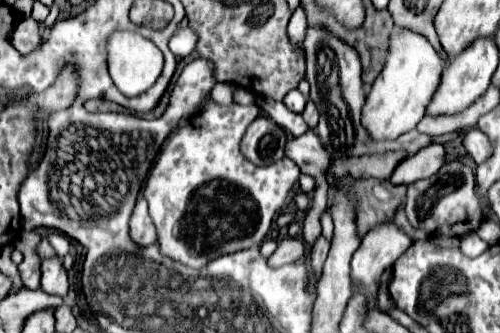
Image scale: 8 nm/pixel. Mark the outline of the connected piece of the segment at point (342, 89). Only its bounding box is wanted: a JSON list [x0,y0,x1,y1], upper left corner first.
[305,28,433,160]

